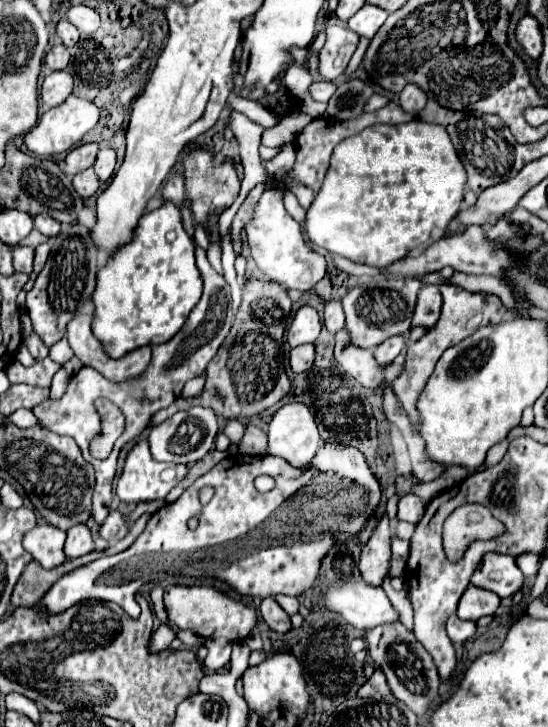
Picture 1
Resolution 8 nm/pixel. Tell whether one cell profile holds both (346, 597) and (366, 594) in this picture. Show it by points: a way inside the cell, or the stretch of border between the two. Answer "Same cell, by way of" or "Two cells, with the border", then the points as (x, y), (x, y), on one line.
Same cell, by way of (356, 599)

